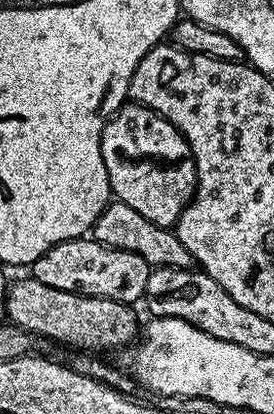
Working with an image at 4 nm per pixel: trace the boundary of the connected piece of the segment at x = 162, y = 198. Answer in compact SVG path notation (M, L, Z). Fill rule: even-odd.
M134 101L124 102L103 126L101 157L105 161L105 173L109 173L112 196L118 202L129 205L129 209L137 209L137 213L141 213L145 221L153 221L153 225L174 228L195 195L195 158L185 137L172 123L153 109Z

